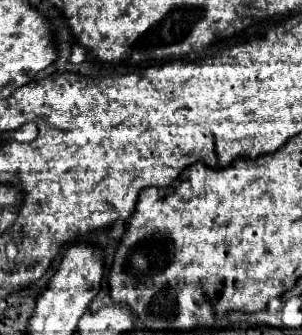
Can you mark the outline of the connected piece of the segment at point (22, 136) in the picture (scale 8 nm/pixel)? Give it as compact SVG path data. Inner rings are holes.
M25 123L23 127L19 127L17 131L11 133L11 139L17 139L19 142L29 142L33 141L37 136L38 129L35 123Z

